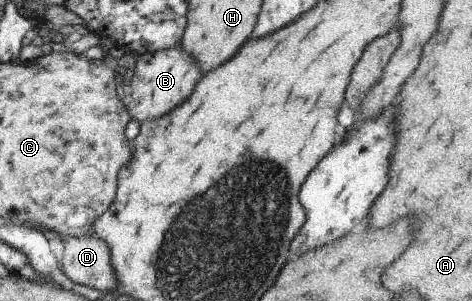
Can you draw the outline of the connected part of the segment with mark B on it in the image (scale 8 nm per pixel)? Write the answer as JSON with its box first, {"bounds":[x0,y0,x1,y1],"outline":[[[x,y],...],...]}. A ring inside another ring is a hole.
{"bounds":[125,45,201,124],"outline":[[[178,45],[152,54],[138,55],[132,74],[132,78],[127,82],[129,94],[125,99],[125,109],[130,119],[142,124],[146,120],[154,120],[168,114],[168,111],[176,108],[184,98],[188,98],[201,73],[200,66],[196,66],[192,56],[186,54]]]}

